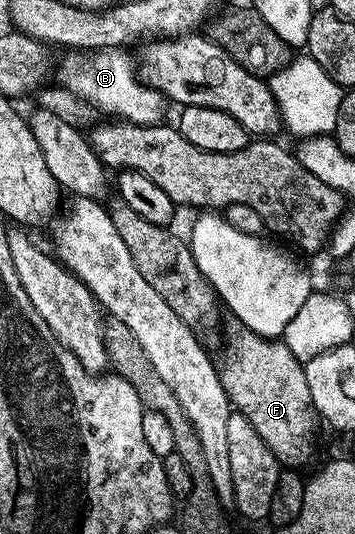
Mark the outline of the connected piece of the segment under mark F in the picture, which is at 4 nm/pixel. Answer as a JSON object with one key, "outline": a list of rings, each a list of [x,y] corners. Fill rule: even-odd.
{"outline":[[[228,321],[227,343],[223,346],[223,359],[218,359],[219,379],[227,393],[227,399],[238,413],[244,414],[257,428],[257,436],[265,440],[265,444],[273,452],[280,464],[287,468],[303,468],[303,465],[315,454],[315,422],[317,415],[311,405],[309,396],[309,380],[305,380],[304,363],[288,348],[283,340],[262,338],[239,322]]]}

